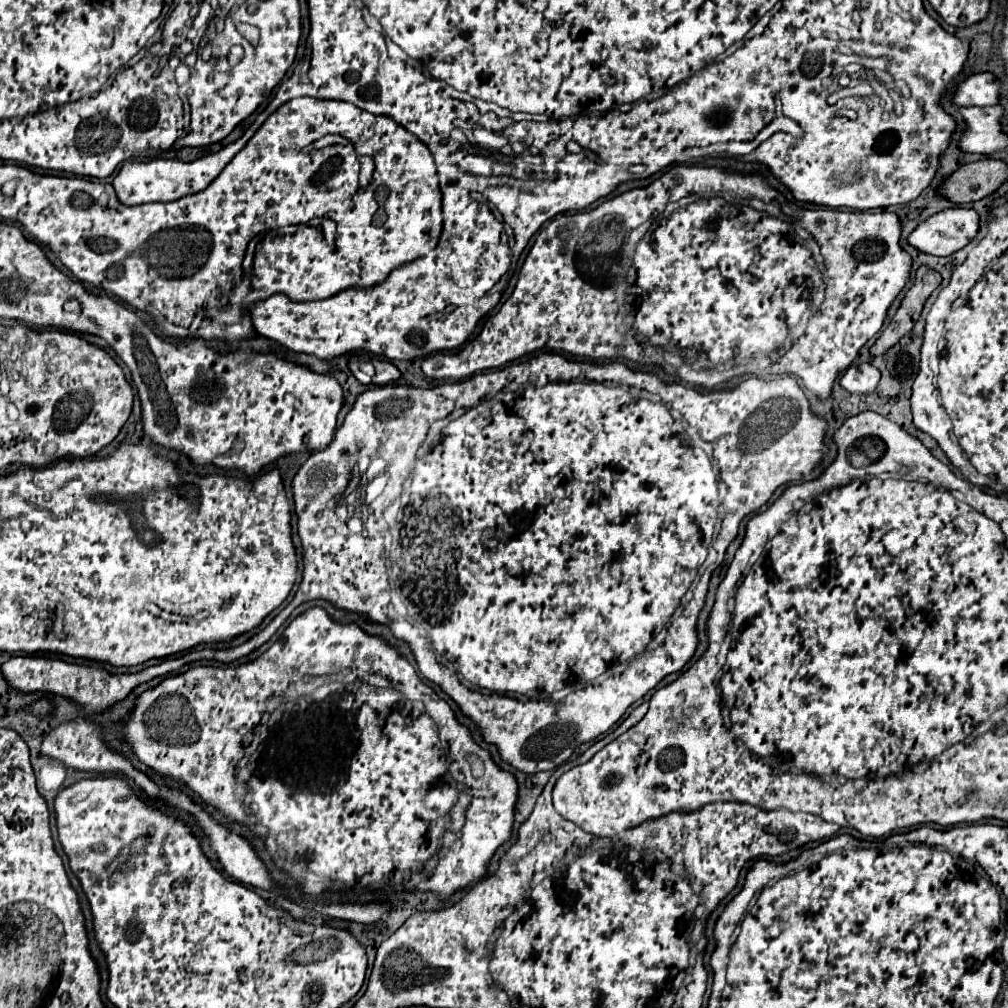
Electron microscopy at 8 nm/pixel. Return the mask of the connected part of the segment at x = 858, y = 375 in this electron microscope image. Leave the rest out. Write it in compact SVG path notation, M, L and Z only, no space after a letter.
M852 363L840 377L840 385L850 393L872 393L878 381L880 371L872 363Z

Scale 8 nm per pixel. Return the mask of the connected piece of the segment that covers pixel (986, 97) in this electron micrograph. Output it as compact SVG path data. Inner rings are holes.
M992 73L970 75L956 85L952 103L960 105L960 107L996 105L998 103L998 91L1000 91L1000 83L996 81L996 77Z

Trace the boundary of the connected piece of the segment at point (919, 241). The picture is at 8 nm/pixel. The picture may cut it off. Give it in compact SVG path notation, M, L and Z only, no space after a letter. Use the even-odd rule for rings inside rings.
M952 207L952 209L944 209L932 217L928 217L926 221L922 221L910 235L908 235L908 243L912 247L916 247L922 253L928 255L936 255L936 257L946 257L952 255L954 251L962 249L964 245L968 245L978 233L978 213L974 209L964 209L964 207Z

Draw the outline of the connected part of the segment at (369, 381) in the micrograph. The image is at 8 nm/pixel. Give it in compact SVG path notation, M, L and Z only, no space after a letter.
M370 357L370 361L372 361L372 365L374 365L374 369L376 369L374 377L362 373L362 371L358 369L358 361L348 359L348 369L354 373L354 377L356 377L360 383L364 383L364 385L390 385L392 381L398 381L398 379L400 379L400 371L398 371L390 361L386 361L386 359L376 359L376 357Z

